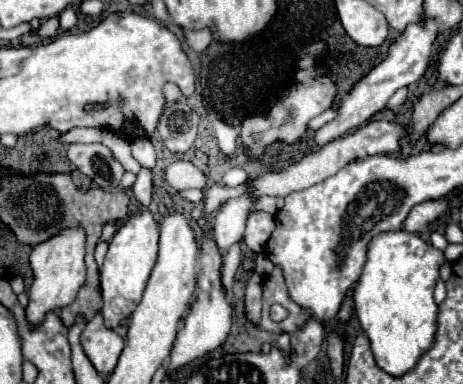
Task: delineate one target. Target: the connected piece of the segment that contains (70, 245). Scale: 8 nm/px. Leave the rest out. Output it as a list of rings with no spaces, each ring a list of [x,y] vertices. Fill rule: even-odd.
[[[83,228],[63,230],[61,234],[53,236],[51,240],[47,240],[43,244],[37,244],[31,250],[29,262],[31,262],[31,270],[33,270],[33,282],[27,290],[29,304],[25,308],[25,314],[27,314],[27,320],[31,326],[39,326],[45,320],[47,312],[65,308],[75,300],[79,288],[85,282],[83,258],[85,258],[85,232],[83,232]]]

